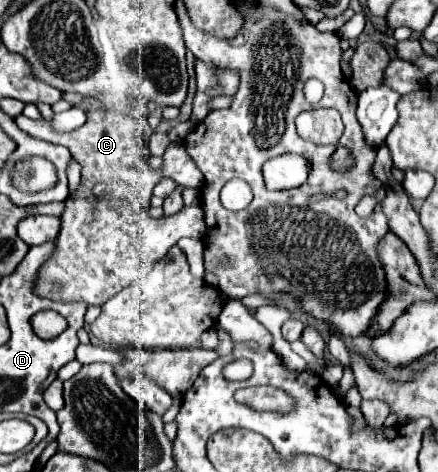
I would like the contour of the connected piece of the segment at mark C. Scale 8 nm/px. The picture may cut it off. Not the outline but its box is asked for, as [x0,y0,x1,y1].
[16,110,206,306]

